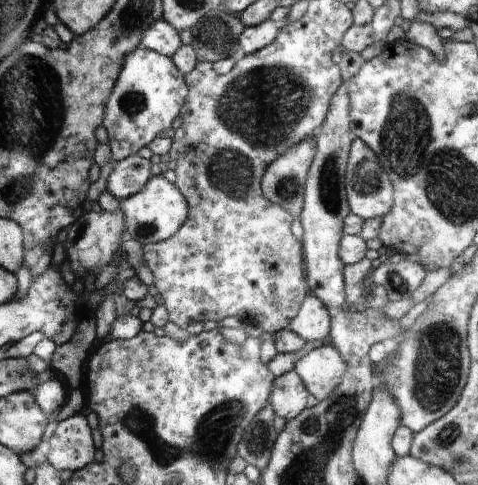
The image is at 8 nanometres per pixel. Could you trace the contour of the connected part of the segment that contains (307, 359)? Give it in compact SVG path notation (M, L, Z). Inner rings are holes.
M328 342L318 349L306 350L293 370L302 379L306 391L318 401L324 401L339 387L347 372L347 362L343 354Z

